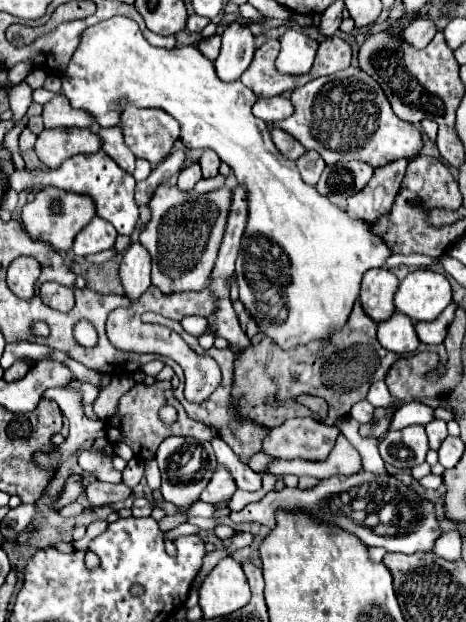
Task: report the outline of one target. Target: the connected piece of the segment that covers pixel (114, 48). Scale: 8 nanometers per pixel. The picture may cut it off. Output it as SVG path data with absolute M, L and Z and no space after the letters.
M124 16L108 18L96 26L90 26L84 30L80 44L68 64L66 74L62 76L62 92L70 100L74 108L82 108L90 112L98 126L116 126L120 124L120 102L132 100L136 106L156 106L172 114L180 126L182 126L182 142L186 148L212 148L222 162L226 162L240 184L248 190L248 224L242 238L242 248L238 256L238 288L240 288L240 300L244 306L256 314L256 298L252 284L246 278L246 272L250 272L250 260L258 258L258 254L268 256L286 256L288 258L288 286L286 286L286 306L288 316L282 324L272 324L264 316L260 318L262 334L272 338L282 350L290 350L296 346L304 346L308 342L324 342L332 338L336 330L342 330L352 306L358 298L360 280L362 274L370 268L382 268L386 258L390 256L388 246L374 234L370 234L364 220L348 216L344 210L328 202L328 198L320 196L314 186L306 184L300 178L300 172L296 164L288 158L284 158L278 148L274 146L270 132L264 124L264 120L258 120L252 114L252 104L258 100L256 94L246 88L240 80L238 82L222 82L216 76L214 64L196 48L196 46L176 46L174 50L156 48L146 42L142 36L140 26Z

